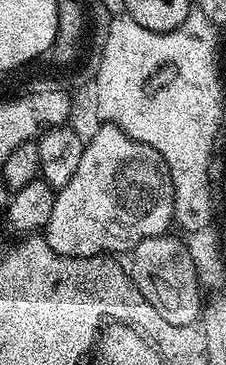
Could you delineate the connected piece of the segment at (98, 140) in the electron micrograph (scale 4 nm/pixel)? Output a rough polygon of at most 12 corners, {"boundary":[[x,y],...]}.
{"boundary":[[104,121],[42,234],[66,257],[173,226],[168,166]]}

